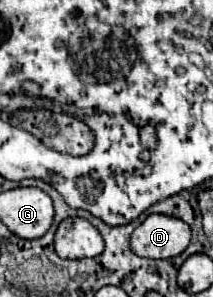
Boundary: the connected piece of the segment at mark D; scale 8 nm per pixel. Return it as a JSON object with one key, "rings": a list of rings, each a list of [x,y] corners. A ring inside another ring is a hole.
{"rings":[[[151,214],[131,234],[131,250],[143,258],[179,256],[191,240],[191,228],[173,216]]]}

